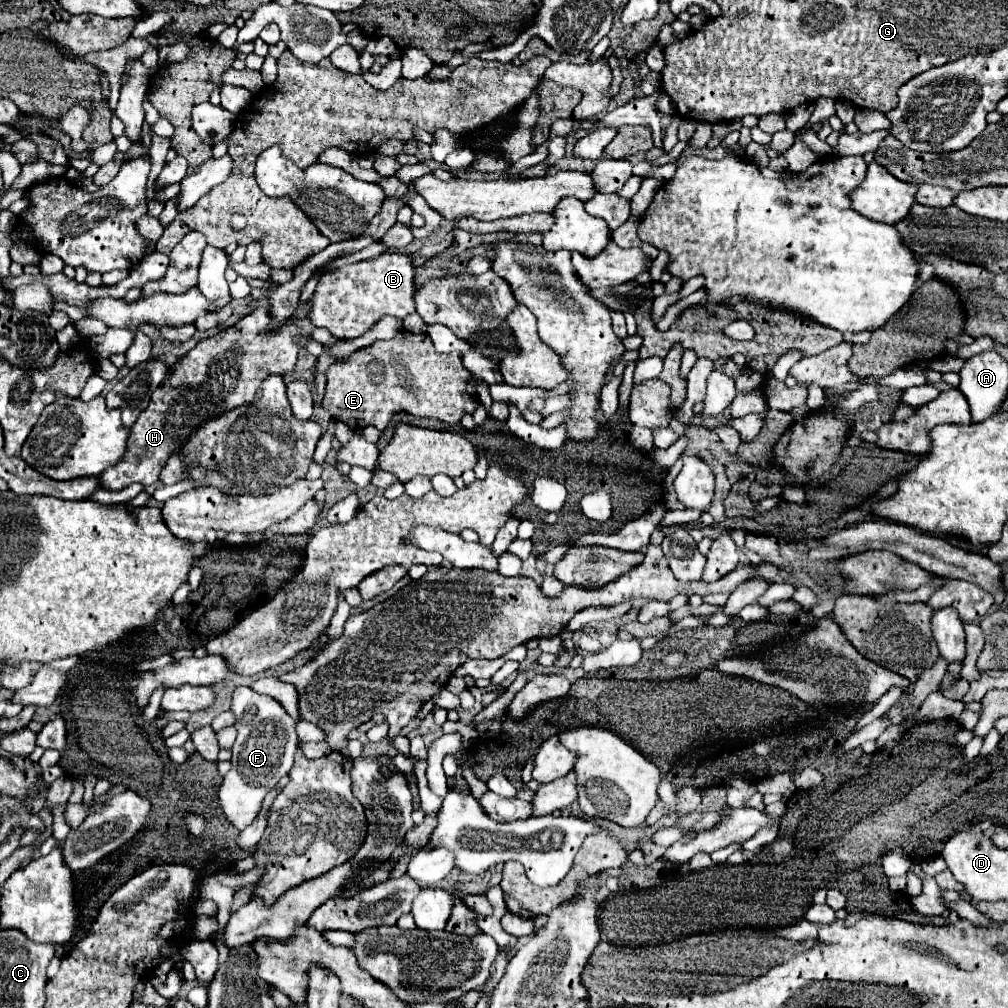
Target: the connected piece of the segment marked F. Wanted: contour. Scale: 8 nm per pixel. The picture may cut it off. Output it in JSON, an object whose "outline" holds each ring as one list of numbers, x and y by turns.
{"outline":[[248,686,234,688,230,712,236,718,234,728,238,730,238,738,232,746,232,768,224,776,218,798,226,818,238,830,244,830,258,816,266,792,290,772,294,764,298,736,296,722,292,716,288,716,284,706,270,696,254,692]]}

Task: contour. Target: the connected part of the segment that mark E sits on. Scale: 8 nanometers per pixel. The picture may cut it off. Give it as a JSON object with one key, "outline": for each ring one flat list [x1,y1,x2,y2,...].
{"outline":[[402,330,398,338,386,342,378,340,352,352,346,360,332,362,326,370,322,408,328,410,332,418,348,424,352,430,360,430,370,424,384,430,398,412,440,418,456,424,464,412,472,414,476,406,474,376,462,366,462,356,456,352,436,352,428,334]]}

